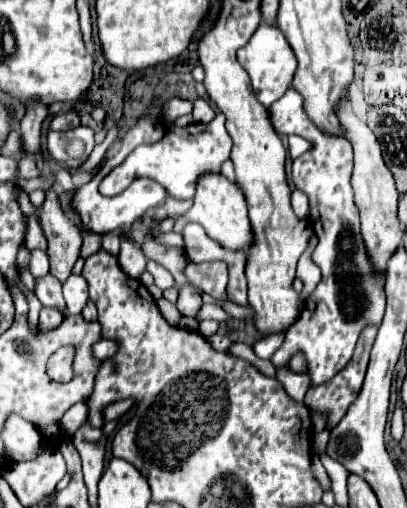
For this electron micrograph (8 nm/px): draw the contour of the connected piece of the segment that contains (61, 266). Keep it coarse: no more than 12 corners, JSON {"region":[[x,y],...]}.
{"region":[[55,191],[25,215],[39,217],[51,273],[63,283],[81,255],[81,231]]}

